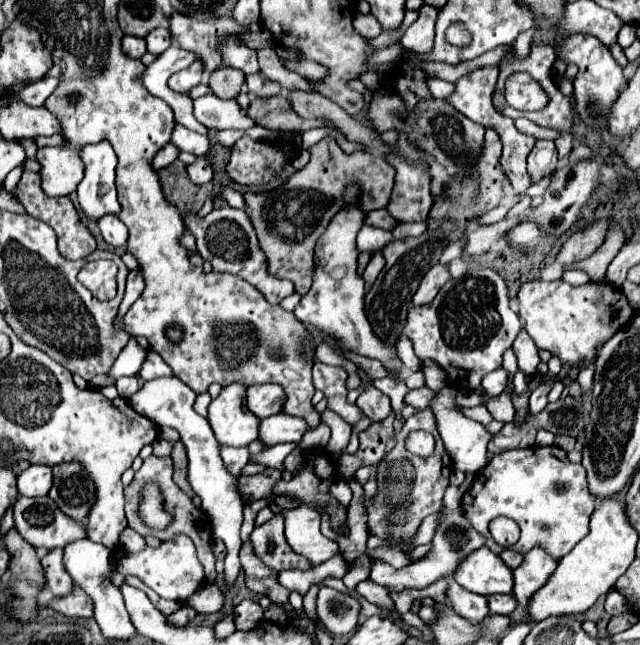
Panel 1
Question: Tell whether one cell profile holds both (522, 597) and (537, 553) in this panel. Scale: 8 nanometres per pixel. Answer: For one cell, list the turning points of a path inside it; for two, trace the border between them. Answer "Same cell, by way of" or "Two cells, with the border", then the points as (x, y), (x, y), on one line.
Same cell, by way of (536, 584)

